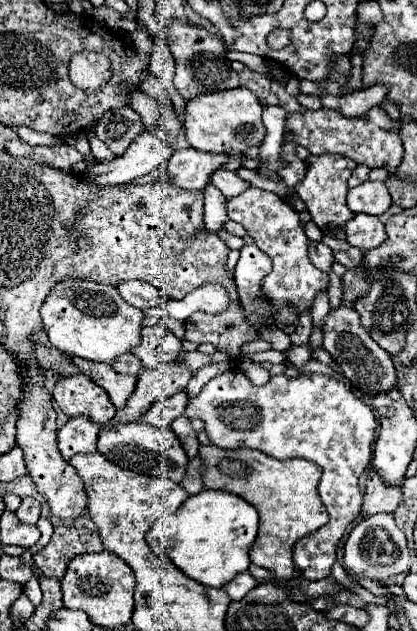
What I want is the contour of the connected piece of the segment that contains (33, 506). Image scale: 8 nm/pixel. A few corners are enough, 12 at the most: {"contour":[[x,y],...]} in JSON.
{"contour":[[24,498],[16,516],[24,524],[36,524],[40,502]]}

